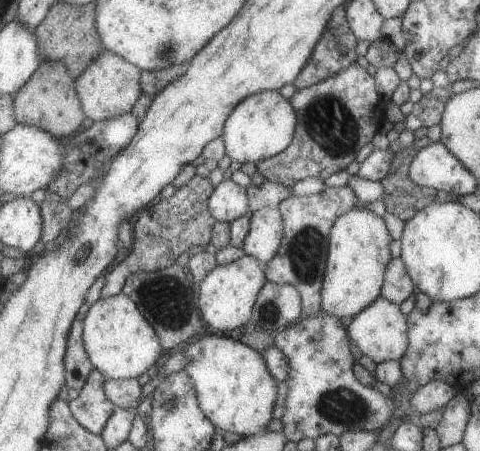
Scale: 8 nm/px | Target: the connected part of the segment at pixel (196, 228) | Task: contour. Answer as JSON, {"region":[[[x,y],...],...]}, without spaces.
{"region":[[[195,175],[169,198],[162,198],[152,208],[143,209],[134,227],[132,252],[112,271],[105,273],[106,285],[102,289],[102,299],[122,294],[124,281],[130,273],[164,269],[174,263],[182,253],[186,253],[192,245],[207,246],[211,242],[212,226],[217,222],[211,216],[208,205],[213,191],[209,178]]]}

